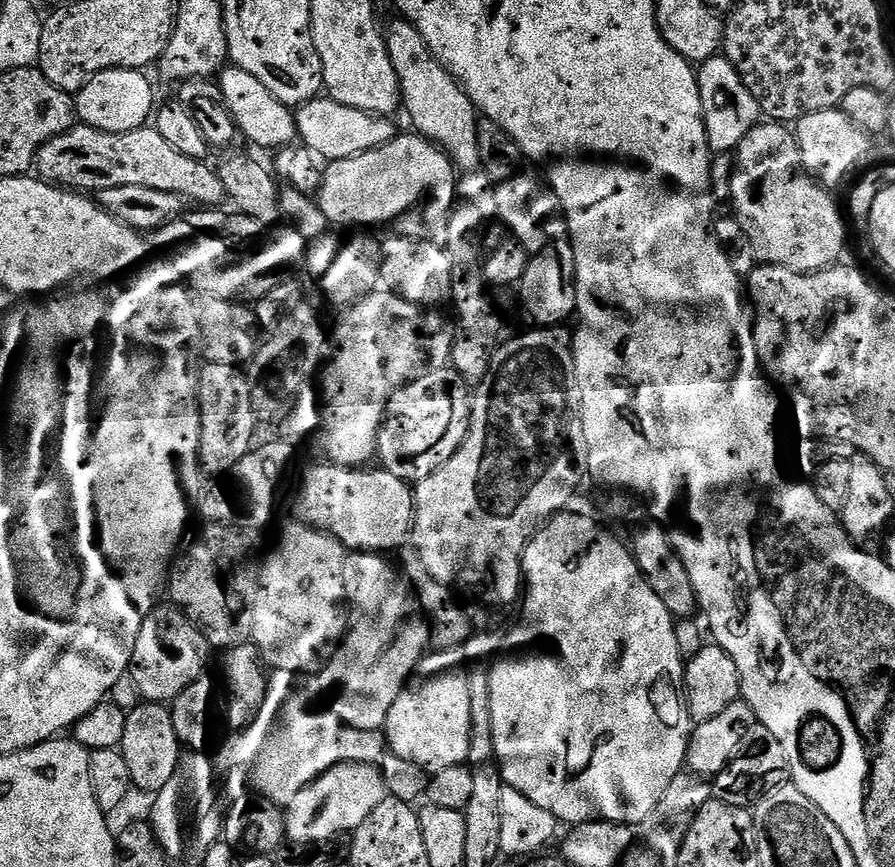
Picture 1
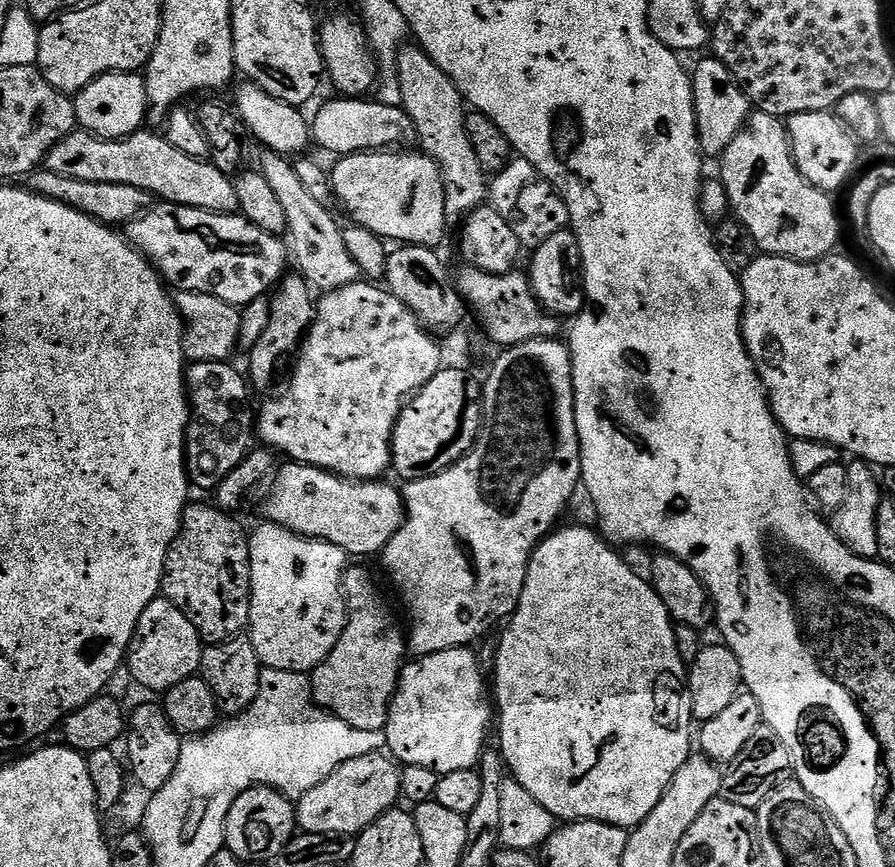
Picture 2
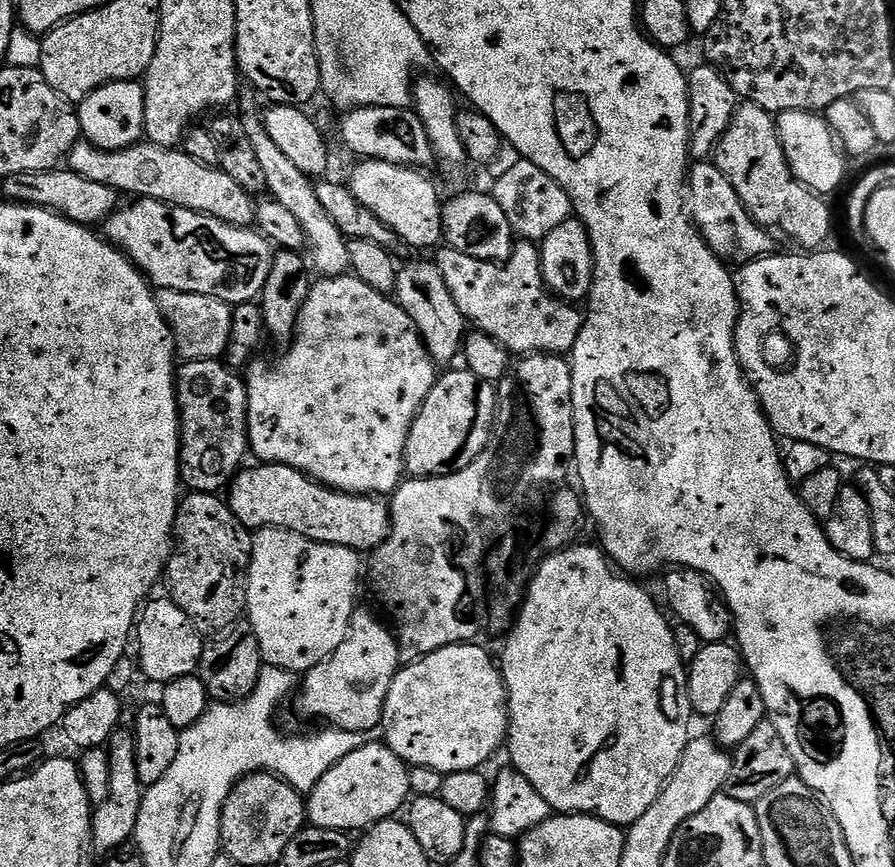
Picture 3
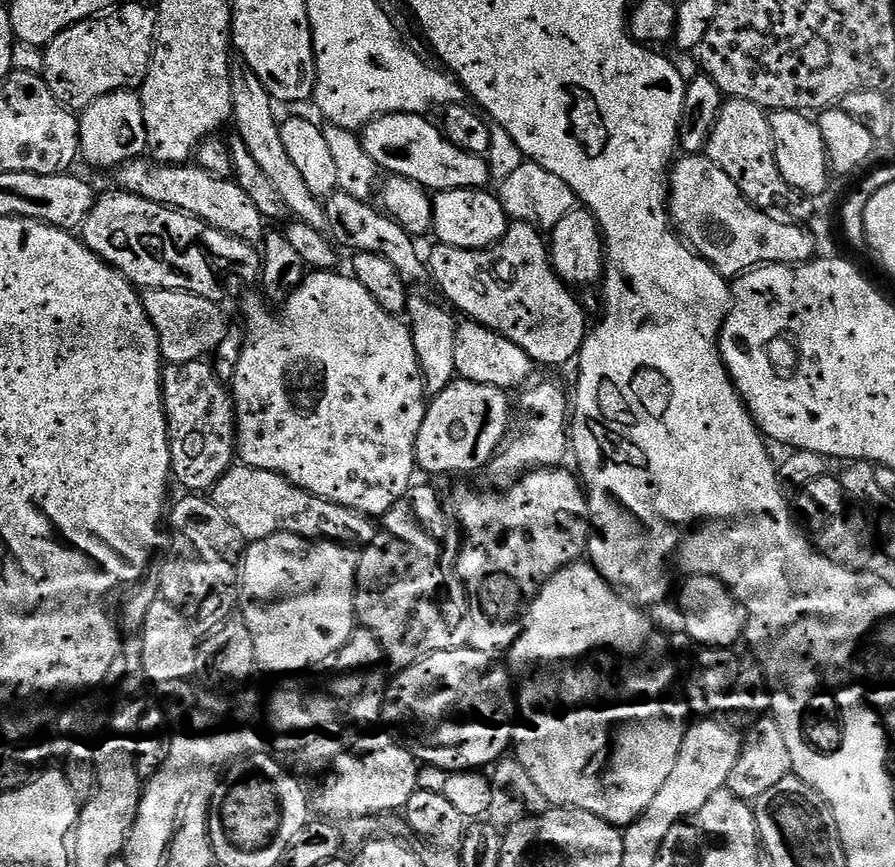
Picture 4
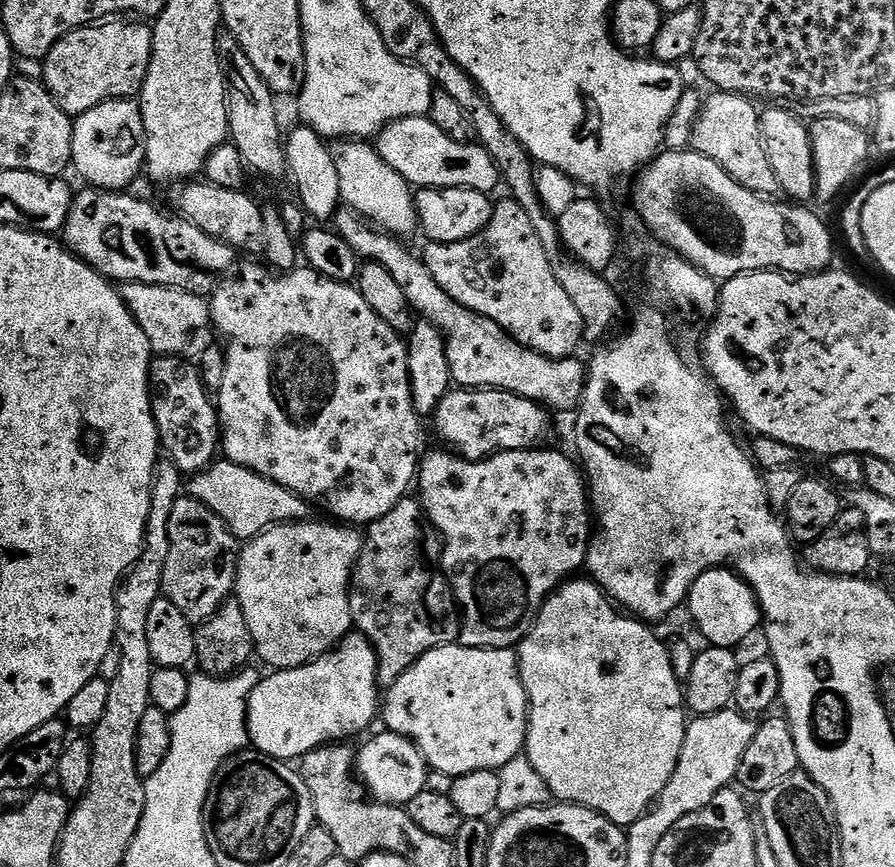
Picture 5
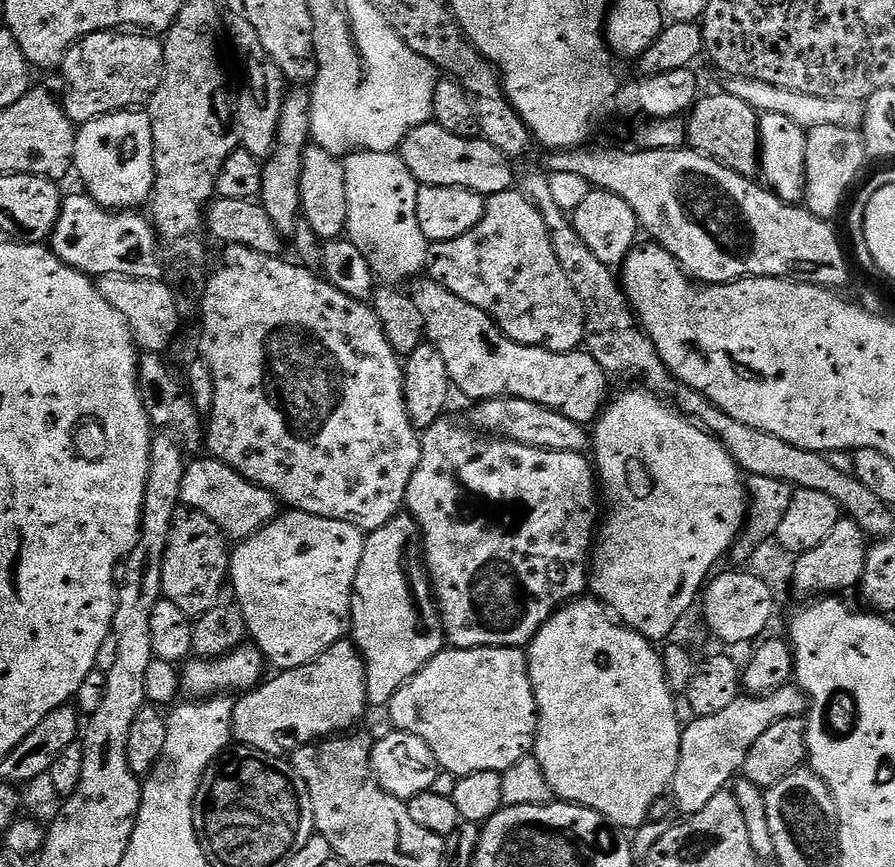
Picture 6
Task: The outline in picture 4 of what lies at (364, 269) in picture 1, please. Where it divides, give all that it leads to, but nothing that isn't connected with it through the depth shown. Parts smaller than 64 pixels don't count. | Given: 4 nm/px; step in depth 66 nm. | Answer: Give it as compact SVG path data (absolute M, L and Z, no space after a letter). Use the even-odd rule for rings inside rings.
M236 78L232 81L232 120L234 125L236 124L235 135L240 136L242 142L246 142L251 156L258 161L258 167L270 177L271 184L285 200L286 206L290 206L293 217L301 224L309 224L321 230L327 229L328 223L321 197L310 194L302 173L295 168L290 154L286 154L286 146L282 146L280 124L272 113L274 101L271 94L264 89L260 80L247 79Z

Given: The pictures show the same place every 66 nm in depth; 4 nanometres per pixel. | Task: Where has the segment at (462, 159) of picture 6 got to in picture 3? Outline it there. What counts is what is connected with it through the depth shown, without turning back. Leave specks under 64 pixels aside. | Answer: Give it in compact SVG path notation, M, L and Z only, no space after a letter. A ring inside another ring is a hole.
M374 106L373 108L354 108L343 113L344 121L339 121L338 132L344 144L356 155L365 160L381 160L391 164L401 164L407 168L427 169L434 157L430 138L411 107L391 108Z

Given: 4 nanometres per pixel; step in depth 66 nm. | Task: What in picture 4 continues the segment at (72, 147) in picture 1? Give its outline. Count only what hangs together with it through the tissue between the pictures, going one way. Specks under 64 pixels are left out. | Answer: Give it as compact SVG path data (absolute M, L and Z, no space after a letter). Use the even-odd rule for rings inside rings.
M137 158L128 160L115 169L115 187L135 196L146 198L150 202L165 204L167 208L176 208L186 212L189 216L196 216L205 220L210 226L222 230L248 244L263 241L266 231L266 221L254 206L242 186L238 186L235 179L206 174L198 166L187 164L159 164L151 158Z

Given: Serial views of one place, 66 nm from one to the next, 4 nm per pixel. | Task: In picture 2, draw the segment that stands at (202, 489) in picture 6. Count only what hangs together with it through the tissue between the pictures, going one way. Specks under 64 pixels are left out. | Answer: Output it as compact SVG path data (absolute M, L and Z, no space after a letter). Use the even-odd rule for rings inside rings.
M284 462L263 497L263 519L299 536L330 542L349 557L383 553L404 521L404 498L399 487L378 480L347 480L309 464Z

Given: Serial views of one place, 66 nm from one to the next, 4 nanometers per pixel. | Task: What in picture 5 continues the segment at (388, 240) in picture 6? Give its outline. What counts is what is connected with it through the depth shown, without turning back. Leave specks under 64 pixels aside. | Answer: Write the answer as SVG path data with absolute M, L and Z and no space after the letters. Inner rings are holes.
M337 139L331 149L334 166L338 166L340 198L351 211L393 236L408 238L412 231L417 231L414 189L390 162L386 162L386 158L382 158L382 154L378 154L375 146L363 139Z

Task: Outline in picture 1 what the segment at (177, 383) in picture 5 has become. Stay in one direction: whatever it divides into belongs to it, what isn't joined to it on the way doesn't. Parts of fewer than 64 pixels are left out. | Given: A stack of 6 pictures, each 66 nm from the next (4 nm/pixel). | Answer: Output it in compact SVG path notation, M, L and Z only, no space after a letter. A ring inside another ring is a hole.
M209 363L199 369L196 381L200 403L200 471L205 477L219 478L246 458L257 439L258 417L252 405L252 385L239 367Z

